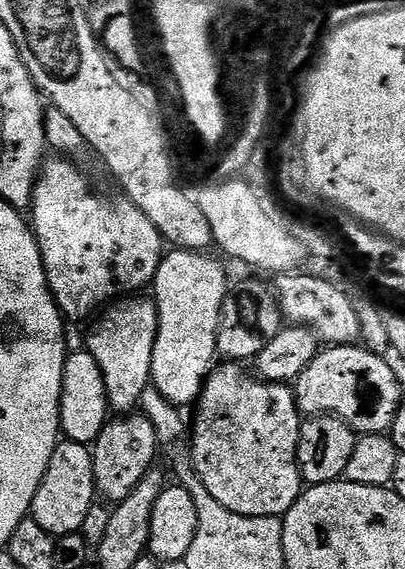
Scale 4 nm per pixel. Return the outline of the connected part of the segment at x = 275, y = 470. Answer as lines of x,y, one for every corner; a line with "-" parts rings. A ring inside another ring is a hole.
223,362
212,371
207,377
207,383
203,385
203,392
199,395
197,403
194,405
195,429
189,432
189,447
191,450
191,462
195,466
196,474
201,478
205,490
225,506
225,510
233,510
233,514
242,516
286,516
288,510
297,502
297,498
305,490
303,475
299,469
299,426
301,423
301,413
295,401
294,387
286,384
274,384
268,380
260,380
258,375
246,372
244,365
239,362

